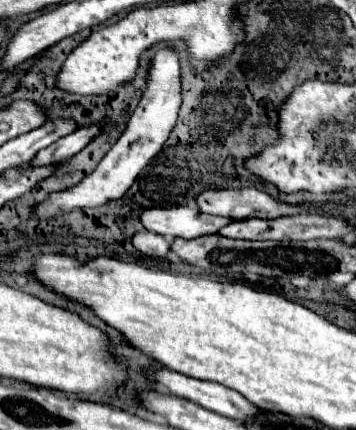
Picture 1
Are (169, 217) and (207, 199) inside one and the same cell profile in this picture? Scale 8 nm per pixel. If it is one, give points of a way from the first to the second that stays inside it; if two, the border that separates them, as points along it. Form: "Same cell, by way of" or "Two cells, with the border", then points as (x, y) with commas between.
Two cells, with the border (194, 205), (197, 207), (198, 210), (200, 210), (201, 213), (226, 217), (229, 218), (229, 221)

